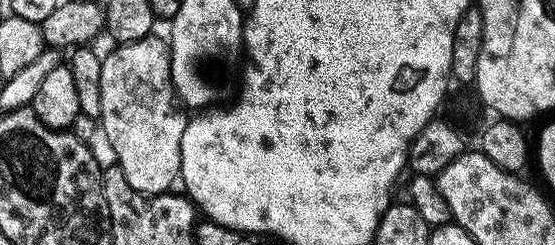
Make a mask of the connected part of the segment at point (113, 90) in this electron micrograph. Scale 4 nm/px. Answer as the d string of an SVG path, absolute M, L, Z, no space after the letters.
M150 33L147 38L141 38L137 42L120 44L115 47L115 50L105 53L102 56L101 64L102 68L102 80L100 82L100 92L102 94L102 110L101 117L99 120L99 127L101 133L105 135L106 141L109 143L114 155L117 157L115 159L116 164L121 167L124 171L124 177L127 179L127 183L131 185L133 189L137 192L151 196L166 194L172 187L173 183L180 178L181 171L181 145L183 137L183 129L186 128L188 123L188 116L186 112L178 105L176 100L176 95L173 89L173 82L170 77L170 51L168 42L161 36L161 38L156 36L155 33Z

